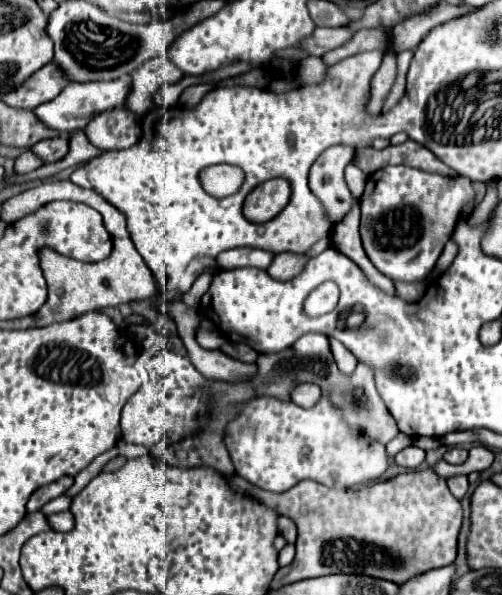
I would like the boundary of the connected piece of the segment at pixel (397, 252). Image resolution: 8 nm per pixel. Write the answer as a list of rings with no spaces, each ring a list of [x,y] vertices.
[[[386,166],[370,174],[360,198],[360,236],[368,258],[392,280],[426,280],[452,236],[462,206],[472,198],[472,182],[464,176],[448,178],[410,166]]]

